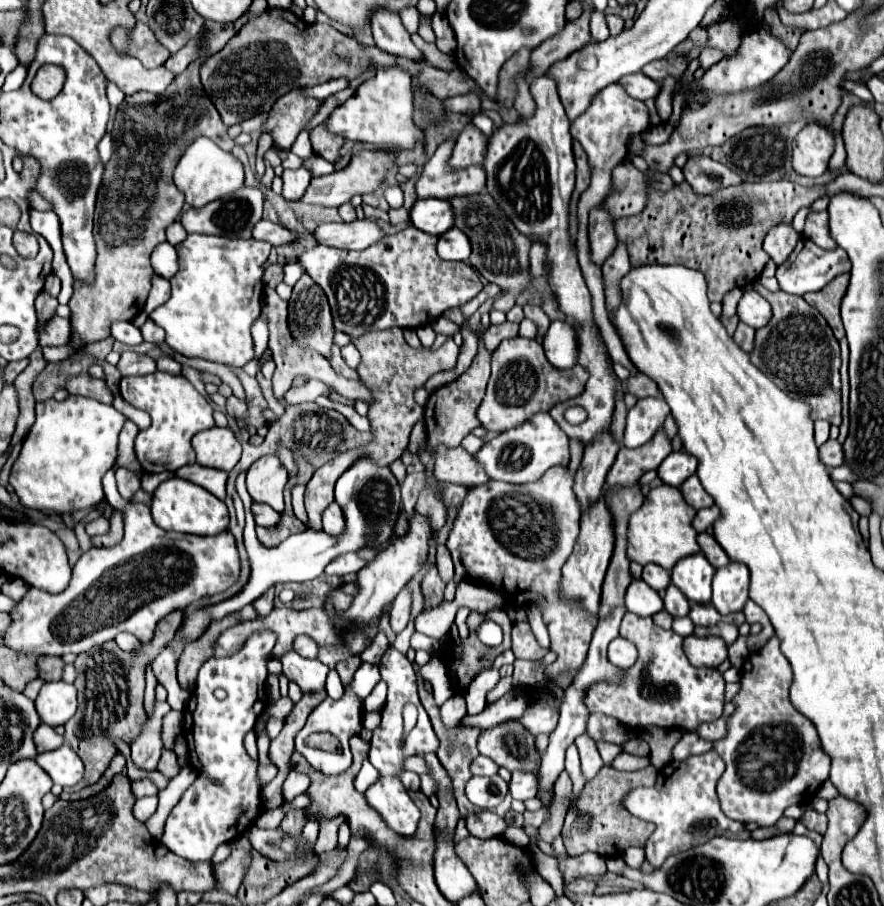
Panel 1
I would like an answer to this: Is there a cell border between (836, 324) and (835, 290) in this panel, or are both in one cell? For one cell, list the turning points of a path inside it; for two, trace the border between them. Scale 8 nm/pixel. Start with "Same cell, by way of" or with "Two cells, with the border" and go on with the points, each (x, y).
Same cell, by way of (830, 307)

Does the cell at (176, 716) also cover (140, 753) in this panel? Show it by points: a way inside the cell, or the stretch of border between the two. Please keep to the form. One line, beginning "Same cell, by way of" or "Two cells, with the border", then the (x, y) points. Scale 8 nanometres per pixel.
Two cells, with the border (164, 716), (162, 720), (161, 731), (161, 738), (164, 749)

